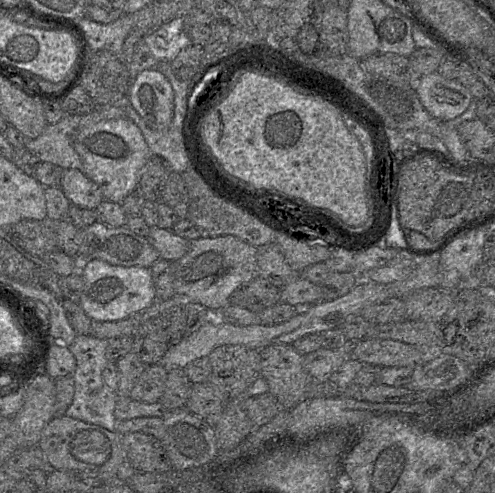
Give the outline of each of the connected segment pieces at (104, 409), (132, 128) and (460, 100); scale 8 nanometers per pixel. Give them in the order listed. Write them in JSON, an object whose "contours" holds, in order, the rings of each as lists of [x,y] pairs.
{"contours":[[[[77,334],[69,346],[76,360],[73,373],[74,396],[64,415],[98,425],[109,431],[116,431],[118,420],[114,415],[114,408],[118,399],[117,393],[111,390],[103,380],[103,370],[108,364],[107,346],[107,339],[98,338],[92,334]]],[[[128,117],[85,125],[74,133],[74,148],[82,161],[82,171],[101,189],[105,200],[121,203],[139,185],[141,173],[153,153],[141,129]]],[[[438,72],[420,78],[414,77],[414,90],[426,111],[441,121],[450,121],[463,114],[473,99],[468,88],[454,80],[444,78]]]]}

